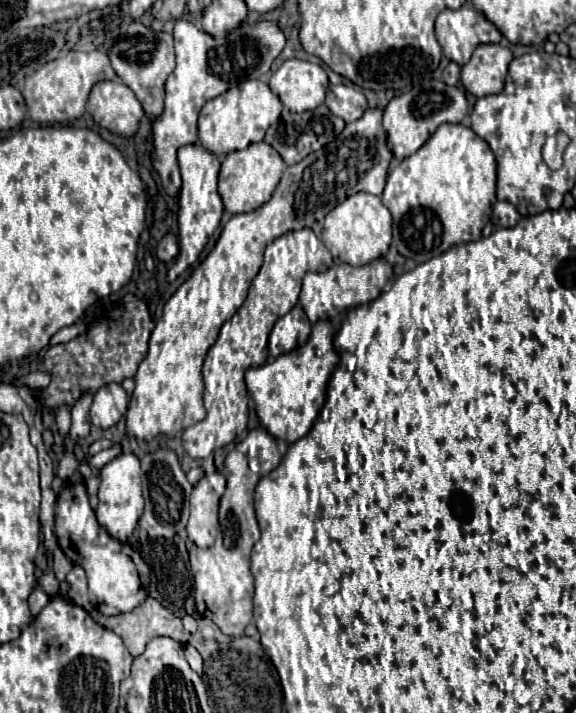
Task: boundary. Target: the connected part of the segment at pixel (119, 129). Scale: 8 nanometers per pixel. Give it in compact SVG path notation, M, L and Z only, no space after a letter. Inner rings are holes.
M100 81L92 87L88 111L94 121L118 135L132 135L144 115L134 91L116 81Z

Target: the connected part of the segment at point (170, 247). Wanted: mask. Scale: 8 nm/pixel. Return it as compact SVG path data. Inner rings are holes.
M166 235L166 237L158 243L156 257L160 261L164 261L164 263L170 263L170 261L176 259L176 255L178 255L178 243L176 243L176 239L174 239L172 235Z

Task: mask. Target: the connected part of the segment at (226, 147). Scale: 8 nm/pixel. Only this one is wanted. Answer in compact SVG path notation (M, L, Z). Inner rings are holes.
M244 81L234 89L210 99L198 117L198 135L206 149L214 155L226 155L238 149L246 149L250 143L258 143L264 139L266 129L280 119L282 103L278 95L270 91L270 87L262 81Z

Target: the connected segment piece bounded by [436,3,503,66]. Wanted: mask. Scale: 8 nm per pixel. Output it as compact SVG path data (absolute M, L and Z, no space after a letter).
M470 3L460 9L444 9L436 17L436 37L446 59L463 66L480 44L499 43L503 36Z

